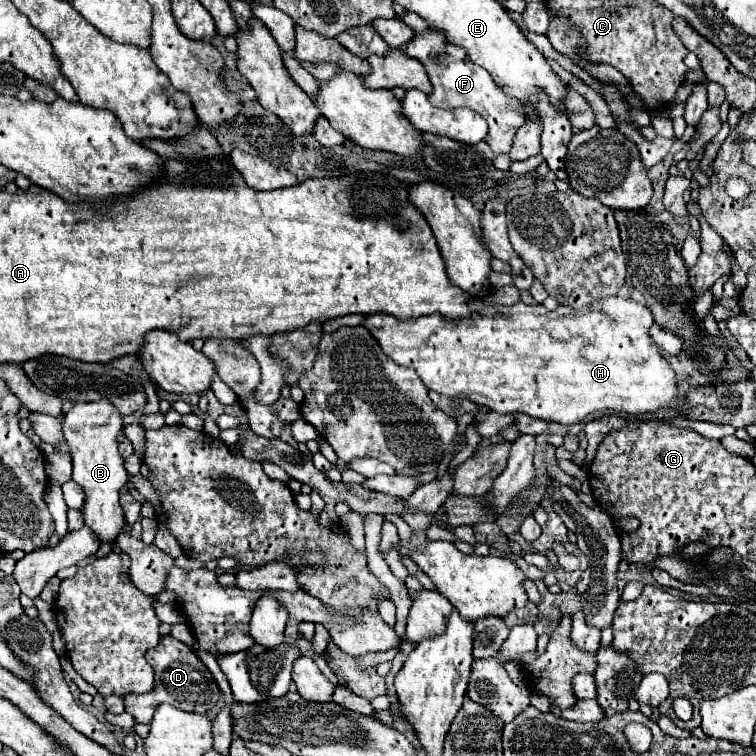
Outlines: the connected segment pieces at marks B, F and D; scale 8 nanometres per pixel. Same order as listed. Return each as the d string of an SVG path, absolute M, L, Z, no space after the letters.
M107 399L93 403L75 403L69 413L63 415L63 433L71 447L73 457L73 481L85 491L83 517L85 523L101 537L101 541L115 541L117 533L125 525L123 509L119 505L119 489L129 481L125 471L125 459L119 453L117 435L123 429L121 413Z
M427 29L427 31L415 33L409 45L403 45L401 51L409 53L411 57L417 57L423 63L433 85L429 99L435 107L445 107L445 109L467 107L477 111L489 123L489 135L485 137L485 143L493 149L495 155L509 153L517 129L527 121L523 101L503 93L499 85L495 85L491 75L479 65L471 63L465 49L459 49L459 45L449 45L441 31Z
M171 635L161 637L159 645L147 651L147 661L155 669L155 689L145 695L125 695L125 711L135 717L137 723L151 723L153 711L161 703L169 703L181 711L193 711L193 713L207 713L215 707L219 699L219 687L213 681L211 673L201 665L199 657L189 649L185 643L177 641Z

